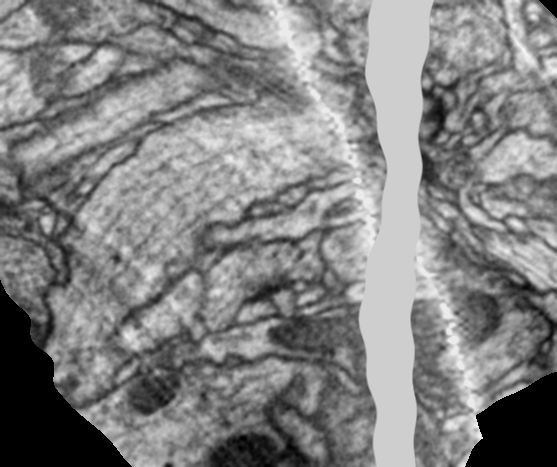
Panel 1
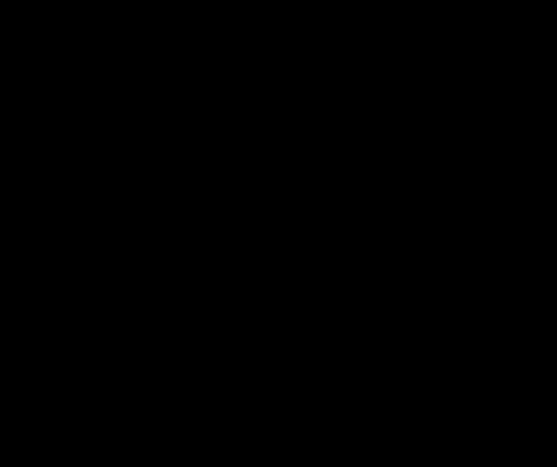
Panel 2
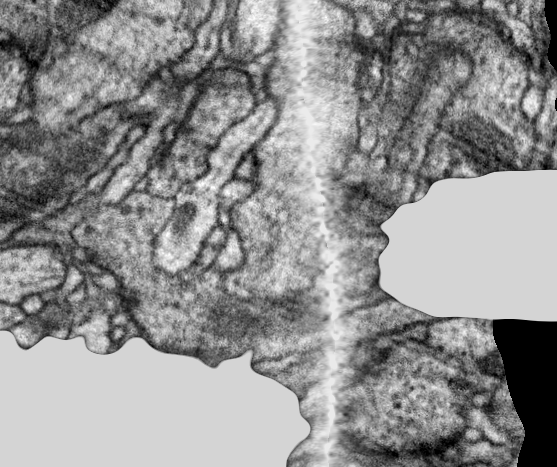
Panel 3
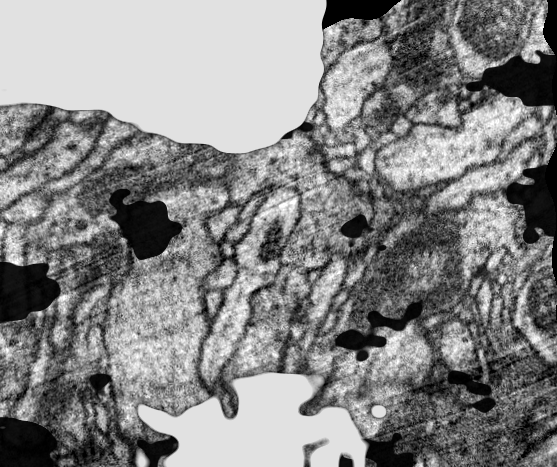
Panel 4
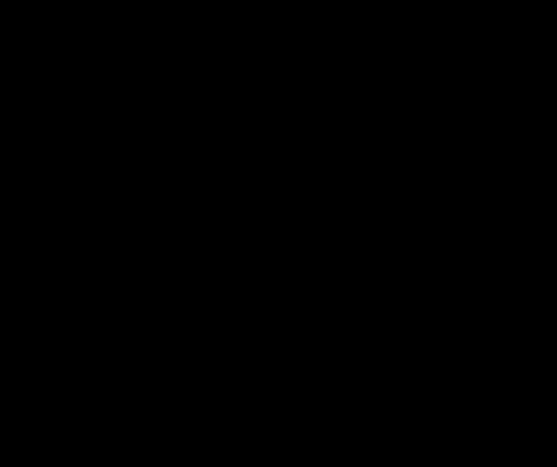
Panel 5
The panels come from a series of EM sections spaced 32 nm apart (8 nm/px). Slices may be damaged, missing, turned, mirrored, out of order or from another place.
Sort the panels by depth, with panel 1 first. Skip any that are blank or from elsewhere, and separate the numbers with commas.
1, 4, 3

